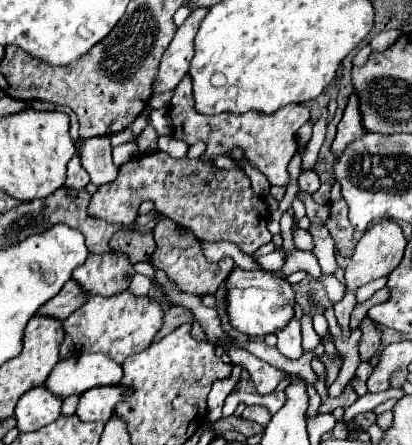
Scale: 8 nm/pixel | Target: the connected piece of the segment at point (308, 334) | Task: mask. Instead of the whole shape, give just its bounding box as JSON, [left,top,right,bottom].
[300,314,320,352]

